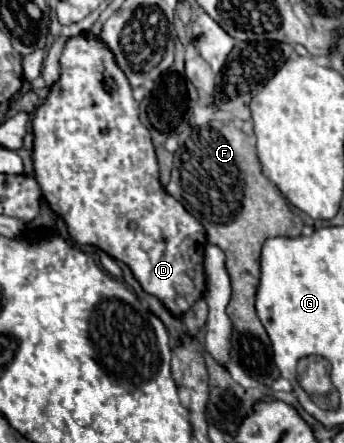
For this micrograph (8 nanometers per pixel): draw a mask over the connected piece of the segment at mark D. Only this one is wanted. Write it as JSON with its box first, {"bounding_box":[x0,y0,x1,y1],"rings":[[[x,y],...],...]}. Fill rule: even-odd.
{"bounding_box":[31,32,205,318],"rings":[[[87,32],[71,36],[63,48],[59,64],[61,78],[51,86],[47,100],[37,108],[31,124],[35,136],[35,180],[41,186],[43,198],[49,202],[51,210],[67,222],[69,234],[75,242],[97,246],[115,260],[125,262],[143,290],[157,296],[173,316],[181,318],[205,292],[205,230],[161,188],[155,146],[147,128],[139,122],[139,104],[133,98],[127,76],[119,70],[119,64],[115,62],[111,50],[107,50],[105,42]],[[129,218],[137,222],[135,226],[139,230],[129,230]]]}

